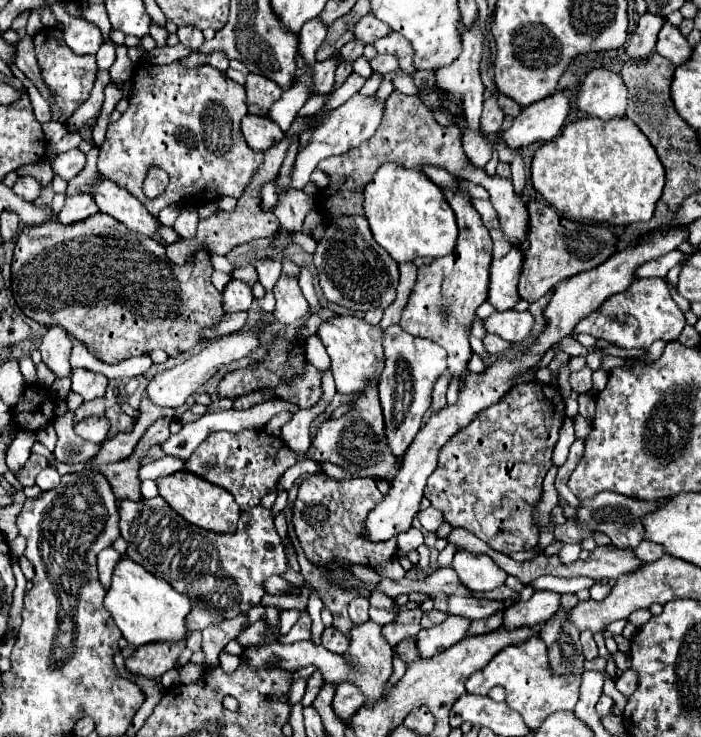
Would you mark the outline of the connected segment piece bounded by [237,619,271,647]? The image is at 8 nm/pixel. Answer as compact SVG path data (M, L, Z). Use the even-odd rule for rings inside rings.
M260 619L258 622L255 622L254 624L250 625L246 630L242 631L238 635L238 642L241 646L247 647L250 645L256 645L262 638L262 634L264 632L270 632L271 628L268 628L266 626L266 623Z

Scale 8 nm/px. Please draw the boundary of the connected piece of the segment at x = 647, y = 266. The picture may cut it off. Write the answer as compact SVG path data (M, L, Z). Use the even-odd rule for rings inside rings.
M672 250L656 260L650 260L650 262L644 262L642 266L638 266L638 270L634 272L634 278L636 280L640 280L640 278L664 278L668 274L668 270L682 260L684 260L684 254L678 250Z

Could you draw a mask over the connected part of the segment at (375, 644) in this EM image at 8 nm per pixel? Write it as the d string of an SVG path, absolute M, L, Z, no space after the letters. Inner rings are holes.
M372 620L364 622L362 626L352 628L350 638L352 638L352 642L350 642L350 648L346 650L344 658L350 662L352 674L344 682L350 682L356 688L360 688L360 692L364 694L366 700L380 698L384 694L384 684L392 676L392 646L382 636L382 626Z

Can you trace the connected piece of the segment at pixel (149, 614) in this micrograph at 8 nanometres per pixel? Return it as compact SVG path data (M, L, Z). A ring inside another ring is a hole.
M122 556L112 578L112 586L106 592L104 600L106 610L112 614L122 636L132 646L142 646L150 642L182 642L186 638L186 616L192 610L192 604L186 596L176 592L166 580L156 578L128 556Z

